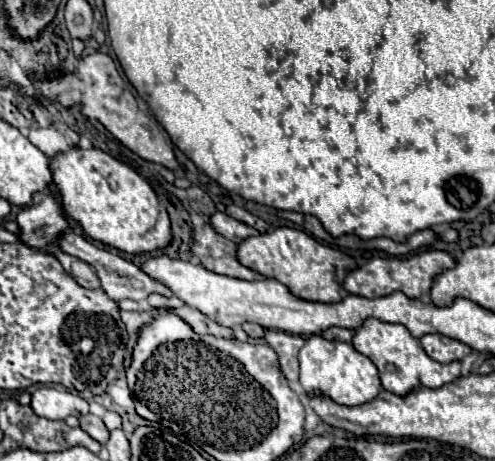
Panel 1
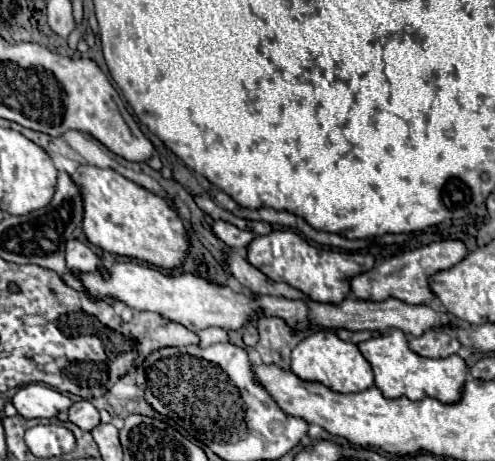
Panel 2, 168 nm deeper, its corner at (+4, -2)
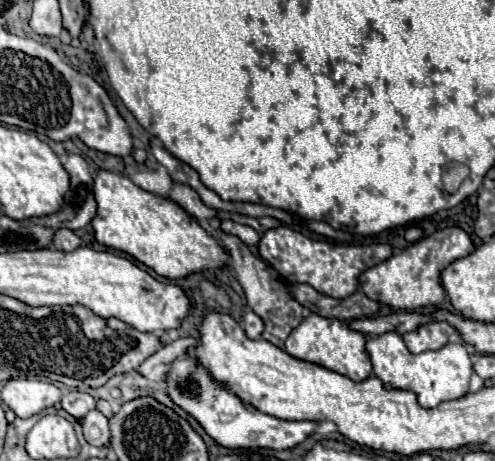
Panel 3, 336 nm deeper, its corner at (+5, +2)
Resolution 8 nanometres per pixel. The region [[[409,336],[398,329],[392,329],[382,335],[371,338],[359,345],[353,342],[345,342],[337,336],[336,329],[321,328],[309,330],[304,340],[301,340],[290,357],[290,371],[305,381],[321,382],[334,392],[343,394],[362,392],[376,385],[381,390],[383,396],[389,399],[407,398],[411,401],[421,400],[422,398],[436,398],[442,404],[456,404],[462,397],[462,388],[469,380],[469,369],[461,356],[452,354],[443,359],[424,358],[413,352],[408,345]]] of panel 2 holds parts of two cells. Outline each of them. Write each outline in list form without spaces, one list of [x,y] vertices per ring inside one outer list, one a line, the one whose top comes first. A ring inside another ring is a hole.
[[[321,328],[309,330],[290,357],[290,371],[305,381],[321,382],[334,392],[343,394],[362,392],[374,385],[374,372],[357,344],[345,342],[337,336],[336,329]]]
[[[392,329],[376,338],[359,343],[361,354],[373,369],[374,385],[389,399],[404,397],[416,401],[431,397],[442,404],[458,403],[462,397],[462,388],[470,378],[466,360],[457,354],[443,359],[424,358],[409,348],[408,339],[409,336],[401,330]]]

